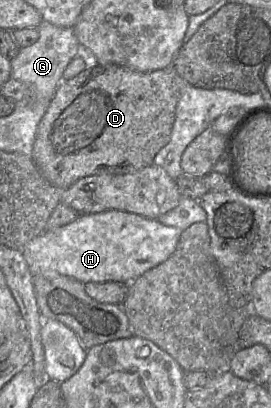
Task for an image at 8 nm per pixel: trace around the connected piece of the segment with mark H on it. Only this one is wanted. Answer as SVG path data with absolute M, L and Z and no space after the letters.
M110 210L80 214L73 222L44 231L21 249L32 275L55 271L82 283L131 283L165 262L175 251L183 230L161 224L157 219Z

